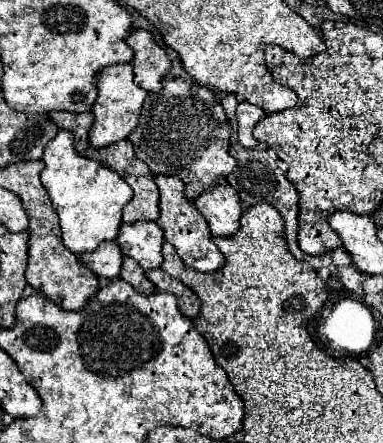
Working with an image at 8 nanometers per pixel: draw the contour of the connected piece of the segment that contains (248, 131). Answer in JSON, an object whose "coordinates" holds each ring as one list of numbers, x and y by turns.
{"coordinates":[[242,101,236,107,236,119,238,119,238,143,242,147,254,147,258,141,252,137,254,125,264,117,264,111,252,103]]}

